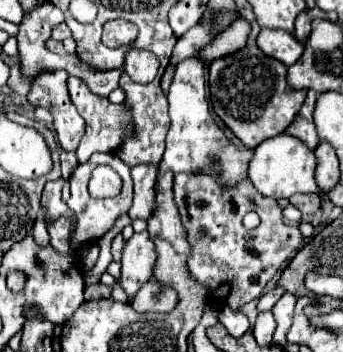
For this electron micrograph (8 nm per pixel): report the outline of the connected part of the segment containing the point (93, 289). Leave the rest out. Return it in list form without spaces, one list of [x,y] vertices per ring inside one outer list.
[[[101,282],[87,286],[84,292],[85,301],[97,299],[109,299],[111,297],[112,286],[107,286]]]

